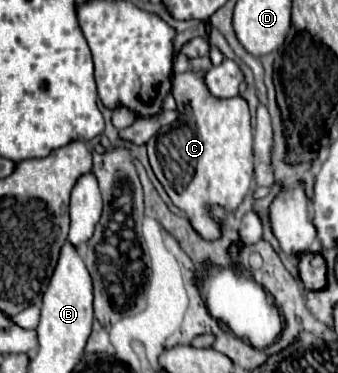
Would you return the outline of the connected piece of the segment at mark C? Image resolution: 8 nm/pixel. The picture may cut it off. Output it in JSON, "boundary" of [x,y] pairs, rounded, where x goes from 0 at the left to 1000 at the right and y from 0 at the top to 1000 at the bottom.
{"boundary":[[[604,190],[515,196],[503,244],[521,276],[533,276],[527,324],[479,340],[432,397],[456,469],[515,550],[562,582],[562,598],[604,641],[645,641],[651,603],[615,571],[609,550],[645,550],[680,566],[728,528],[751,480],[746,335],[728,265],[710,255],[680,265],[633,260],[609,239],[604,201]]]}

